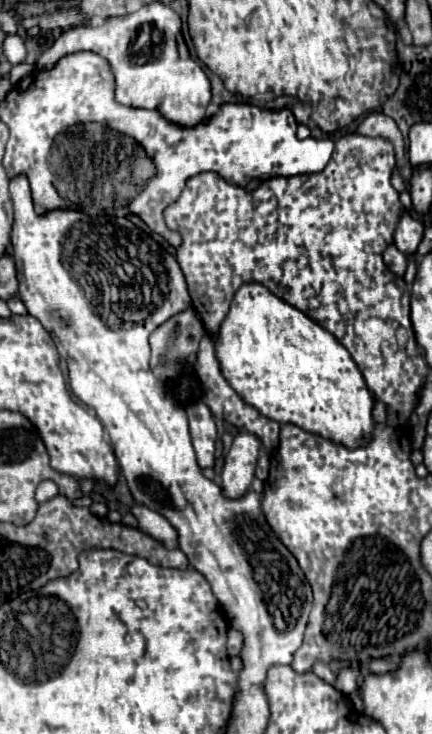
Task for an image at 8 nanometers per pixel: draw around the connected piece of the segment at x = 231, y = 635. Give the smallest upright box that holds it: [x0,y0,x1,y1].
[228,628,244,656]

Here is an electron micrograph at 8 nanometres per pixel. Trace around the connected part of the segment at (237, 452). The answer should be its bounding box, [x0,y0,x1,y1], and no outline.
[222,430,262,498]

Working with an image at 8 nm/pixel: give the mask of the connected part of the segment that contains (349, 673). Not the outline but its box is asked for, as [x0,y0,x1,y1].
[334,666,360,694]

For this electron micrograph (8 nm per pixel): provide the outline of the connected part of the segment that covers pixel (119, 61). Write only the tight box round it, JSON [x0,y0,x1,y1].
[36,2,212,126]

